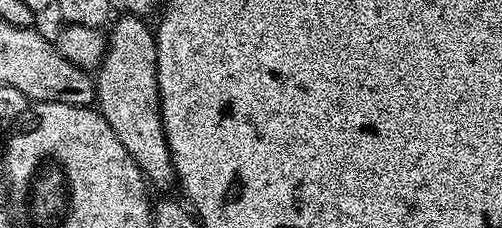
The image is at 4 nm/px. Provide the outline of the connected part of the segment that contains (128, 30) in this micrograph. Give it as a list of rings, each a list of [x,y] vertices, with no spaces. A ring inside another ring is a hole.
[[[120,16],[116,23],[111,23],[112,30],[107,31],[108,50],[100,69],[95,71],[96,101],[100,114],[114,128],[114,136],[122,140],[122,148],[130,152],[130,156],[138,164],[145,179],[153,187],[173,185],[176,182],[176,169],[172,163],[172,153],[166,140],[164,121],[160,111],[160,89],[158,88],[158,52],[156,51],[156,36],[153,27],[147,26],[140,16]]]

